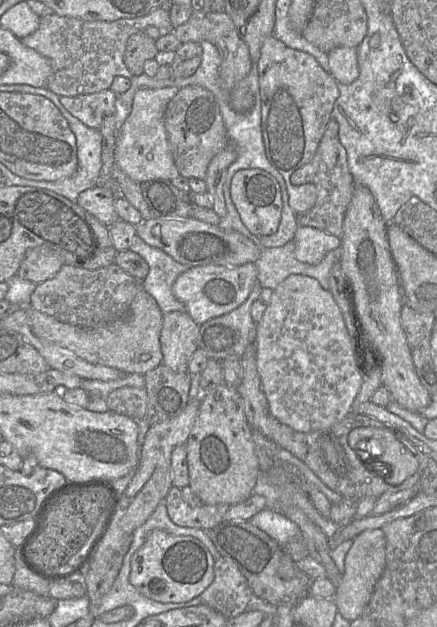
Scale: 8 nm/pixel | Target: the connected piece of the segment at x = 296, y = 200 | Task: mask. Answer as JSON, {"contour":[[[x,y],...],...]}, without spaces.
{"contour":[[[273,36],[267,37],[255,64],[261,99],[261,132],[265,155],[282,175],[295,214],[310,211],[317,199],[312,183],[315,167],[311,163],[325,132],[335,101],[338,83],[308,53],[287,47]]]}

